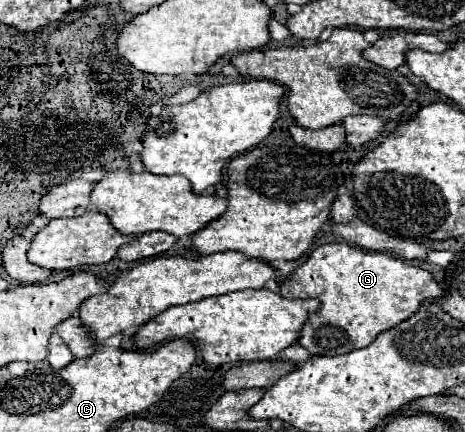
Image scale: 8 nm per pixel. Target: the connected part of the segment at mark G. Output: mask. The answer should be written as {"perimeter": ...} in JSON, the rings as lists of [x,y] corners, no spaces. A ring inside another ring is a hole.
{"perimeter":[[[322,244],[312,250],[306,264],[302,264],[298,270],[292,272],[290,280],[280,284],[280,294],[284,298],[318,298],[322,302],[320,310],[306,320],[298,344],[320,356],[322,354],[338,356],[338,354],[348,354],[356,348],[370,346],[380,332],[390,330],[400,322],[408,320],[414,312],[418,312],[422,302],[440,298],[444,290],[438,286],[438,282],[432,278],[430,272],[412,266],[408,262],[402,262],[390,254],[366,252],[348,244]]]}

